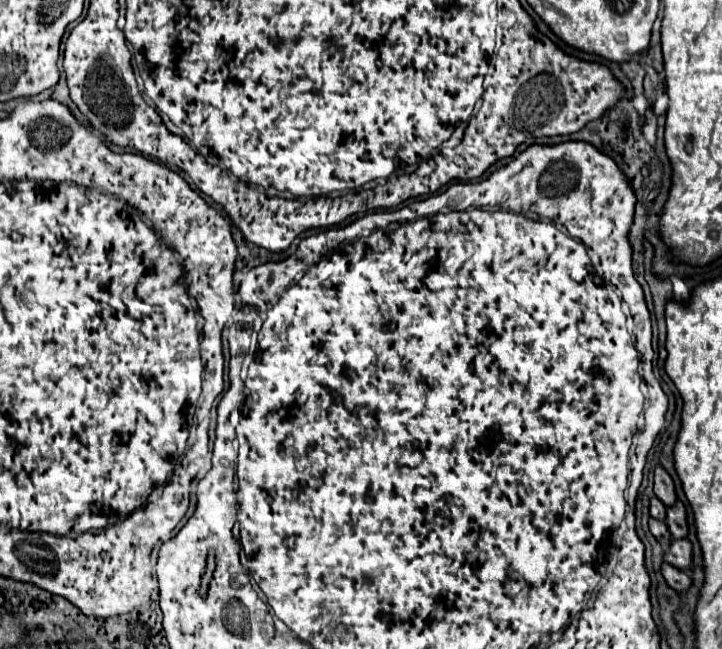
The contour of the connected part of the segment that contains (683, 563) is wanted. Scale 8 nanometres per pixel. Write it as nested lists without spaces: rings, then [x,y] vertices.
[[[672,540],[670,552],[666,552],[666,562],[680,568],[690,570],[692,568],[692,544],[690,540]]]

